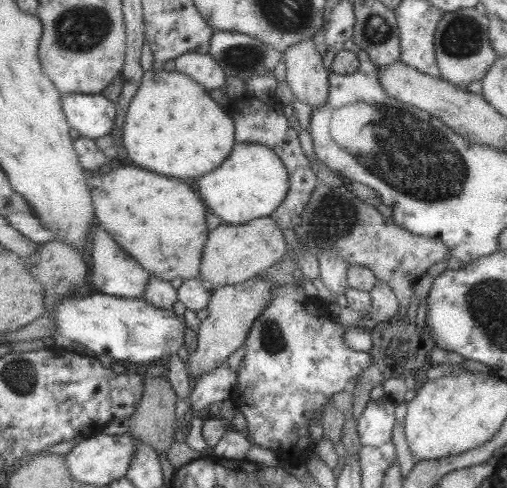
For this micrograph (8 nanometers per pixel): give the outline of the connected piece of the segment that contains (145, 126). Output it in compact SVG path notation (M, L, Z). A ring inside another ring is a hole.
M147 70L137 92L131 98L122 126L122 142L130 163L175 179L199 178L221 164L236 143L235 123L229 111L221 107L198 82L181 72Z

